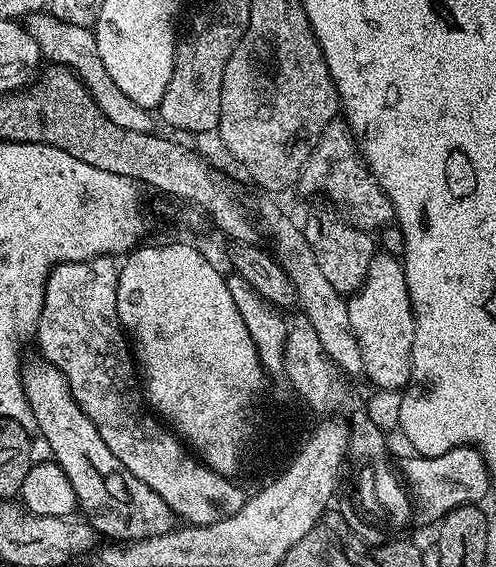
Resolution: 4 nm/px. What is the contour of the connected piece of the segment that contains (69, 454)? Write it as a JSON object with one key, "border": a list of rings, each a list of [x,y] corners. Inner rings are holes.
{"border":[[[37,359],[34,365],[24,366],[21,378],[27,403],[31,403],[35,415],[36,432],[49,444],[52,460],[65,472],[67,479],[71,479],[80,512],[97,534],[124,543],[151,539],[175,528],[175,514],[171,507],[167,507],[147,483],[121,468],[115,455],[111,455],[111,447],[103,443],[95,423],[91,423],[89,416],[77,406],[67,379],[59,370]]]}

